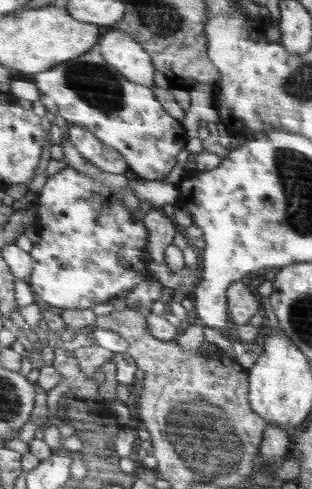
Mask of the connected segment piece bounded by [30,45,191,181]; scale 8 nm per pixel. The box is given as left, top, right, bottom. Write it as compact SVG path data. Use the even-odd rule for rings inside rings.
M99 45L86 54L63 62L46 72L30 77L42 92L42 104L51 113L64 117L70 124L77 124L91 130L108 146L119 150L128 160L131 170L138 176L152 180L164 181L172 174L178 164L178 154L186 148L191 136L184 122L170 114L160 102L152 87L132 82L107 61Z

